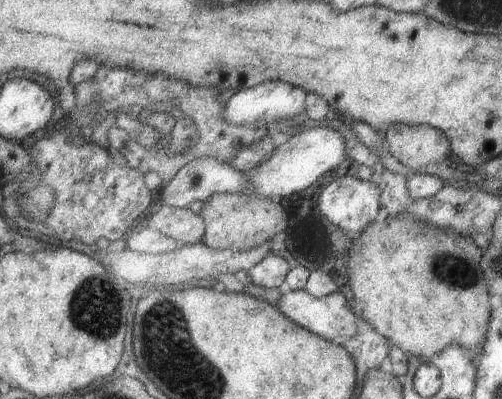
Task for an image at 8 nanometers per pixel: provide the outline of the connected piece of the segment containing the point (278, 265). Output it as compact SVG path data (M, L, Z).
M274 251L254 268L251 268L248 274L252 277L254 284L273 289L276 287L285 288L290 271L290 264L286 262L286 258L278 256L278 253Z

